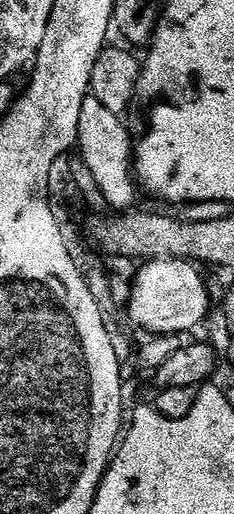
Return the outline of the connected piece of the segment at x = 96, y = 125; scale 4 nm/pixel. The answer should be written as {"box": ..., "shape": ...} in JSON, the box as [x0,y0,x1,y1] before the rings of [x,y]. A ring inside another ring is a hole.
{"box":[77,94,139,213],"shape":[[[89,94],[83,101],[83,113],[79,113],[79,133],[77,147],[81,158],[91,169],[99,191],[106,197],[108,206],[114,212],[125,213],[134,206],[139,184],[135,178],[135,143],[129,140],[129,131],[124,127],[122,116],[111,113],[99,101],[99,97]]]}

